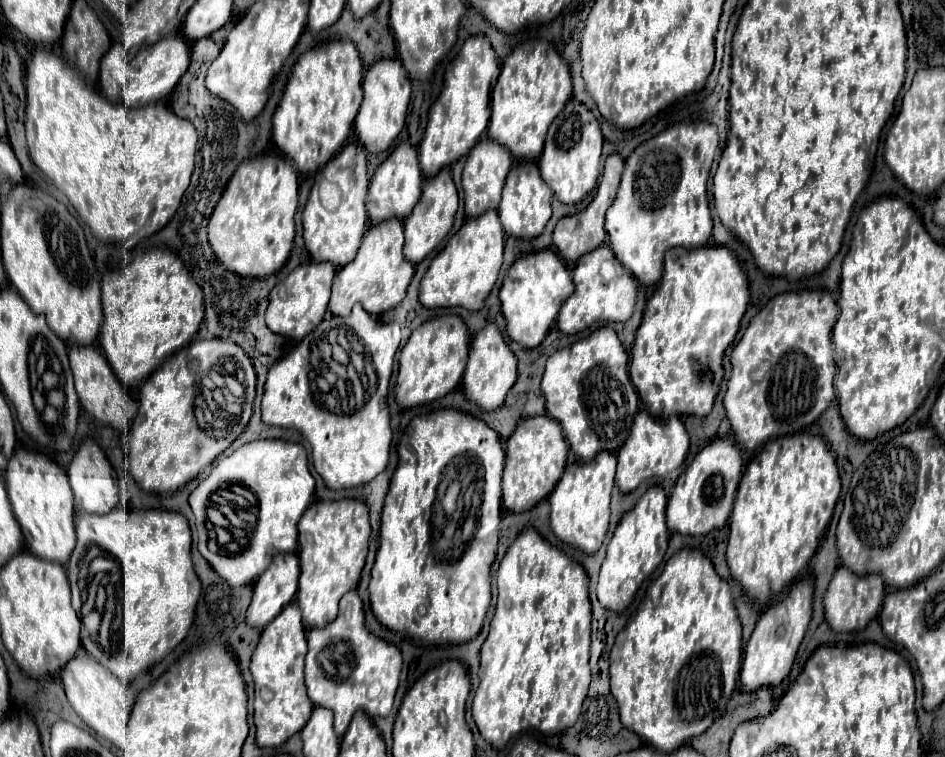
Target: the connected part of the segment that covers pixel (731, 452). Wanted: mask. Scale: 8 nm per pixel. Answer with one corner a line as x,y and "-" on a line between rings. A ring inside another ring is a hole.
715,438
703,446
703,450
691,460
691,464
677,478
669,504
667,526
671,532
701,536
713,528
723,526
733,510
737,484
743,474
743,460
735,442
729,438

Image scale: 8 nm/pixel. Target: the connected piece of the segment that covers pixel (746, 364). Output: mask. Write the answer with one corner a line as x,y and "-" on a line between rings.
803,290
803,292
785,292
771,298
765,308
761,308
749,328
735,344
731,352
731,378
727,382
725,394
725,414
731,422
735,438
745,450
759,450
767,440
795,434
813,424
819,414
829,406
835,398
835,358
831,344
831,330
837,320
837,302
827,290

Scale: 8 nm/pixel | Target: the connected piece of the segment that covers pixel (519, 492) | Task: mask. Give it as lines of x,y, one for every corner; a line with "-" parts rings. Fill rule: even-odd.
549,416
523,418
507,440
507,458
503,472
503,506
511,512
525,512
539,500
547,498
561,478
567,464
569,446
563,438
561,424

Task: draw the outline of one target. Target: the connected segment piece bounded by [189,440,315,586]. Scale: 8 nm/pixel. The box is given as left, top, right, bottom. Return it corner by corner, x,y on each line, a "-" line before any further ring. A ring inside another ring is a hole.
255,440
237,448
231,456
223,458
211,474
199,482
199,486
191,492
189,504
195,514
195,524
199,532
199,552
211,564
211,568
229,584
243,586
253,584
257,576
269,566
271,558
279,552
293,552
297,548
297,522
307,506
313,502
315,480
307,468
307,452
301,444
285,442
285,440
-
227,484
243,484
249,488
259,502
257,512
257,528
247,538
245,546
233,554
219,554
209,550
209,534
205,528
205,510
209,506
209,498
215,490

